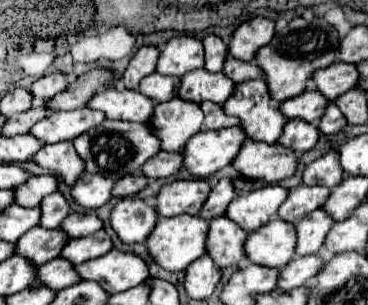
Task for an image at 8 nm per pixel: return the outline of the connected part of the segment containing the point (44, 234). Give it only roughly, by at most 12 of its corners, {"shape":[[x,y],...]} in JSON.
{"shape":[[36,227],[16,241],[16,253],[44,265],[56,259],[70,237]]}

